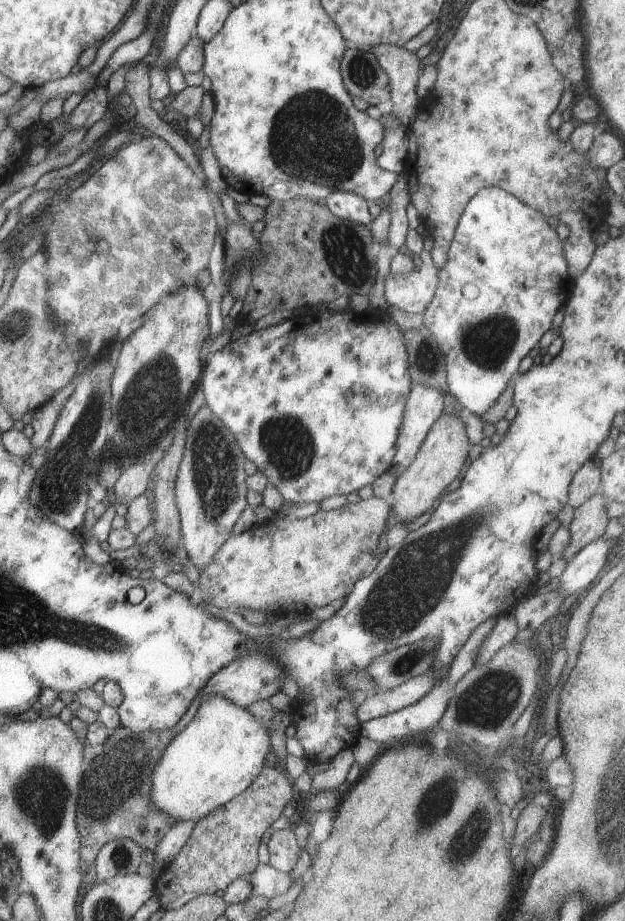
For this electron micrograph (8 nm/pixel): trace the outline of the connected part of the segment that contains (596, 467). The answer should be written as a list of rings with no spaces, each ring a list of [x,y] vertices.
[[[594,458],[586,461],[579,471],[571,478],[568,487],[568,504],[576,510],[594,495],[601,493],[601,459]]]

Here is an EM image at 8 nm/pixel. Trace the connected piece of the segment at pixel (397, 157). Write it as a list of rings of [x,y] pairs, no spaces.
[[[392,112],[379,118],[385,126],[382,139],[382,154],[377,158],[378,166],[385,171],[402,174],[407,163],[410,130]]]

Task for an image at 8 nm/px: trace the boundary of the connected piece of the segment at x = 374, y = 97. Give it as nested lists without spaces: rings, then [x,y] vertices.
[[[346,49],[341,64],[346,90],[369,105],[391,100],[391,84],[386,71],[369,49]]]

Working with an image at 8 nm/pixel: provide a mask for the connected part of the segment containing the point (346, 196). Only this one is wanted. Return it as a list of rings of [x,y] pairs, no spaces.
[[[332,191],[322,202],[338,218],[369,226],[373,216],[369,211],[369,202],[352,191]]]

